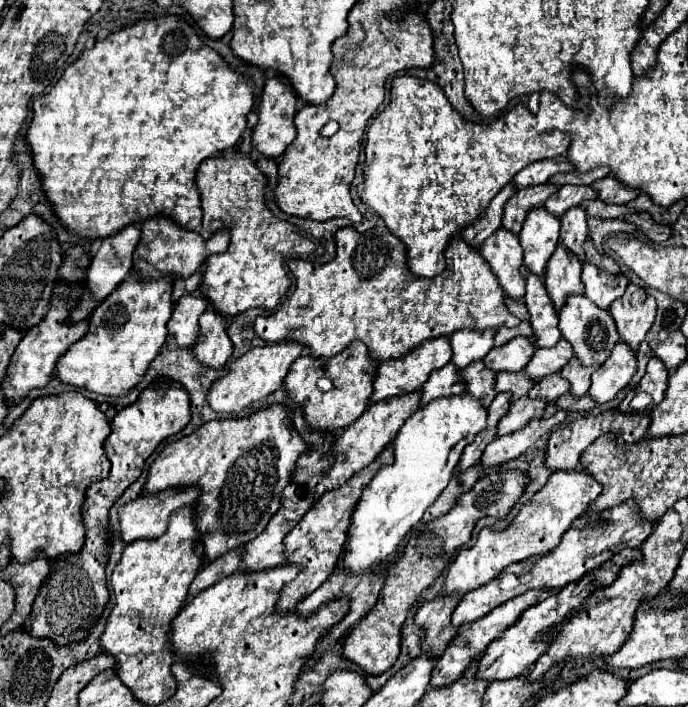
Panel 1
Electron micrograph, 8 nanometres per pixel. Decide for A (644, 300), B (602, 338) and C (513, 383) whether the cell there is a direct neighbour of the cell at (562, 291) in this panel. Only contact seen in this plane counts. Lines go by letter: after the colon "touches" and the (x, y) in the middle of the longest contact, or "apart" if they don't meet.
A: apart
B: touches (567, 299)
C: apart

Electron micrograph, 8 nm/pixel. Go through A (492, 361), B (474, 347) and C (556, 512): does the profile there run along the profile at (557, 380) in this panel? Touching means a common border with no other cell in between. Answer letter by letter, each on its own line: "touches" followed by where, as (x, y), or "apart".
A: apart
B: apart
C: apart

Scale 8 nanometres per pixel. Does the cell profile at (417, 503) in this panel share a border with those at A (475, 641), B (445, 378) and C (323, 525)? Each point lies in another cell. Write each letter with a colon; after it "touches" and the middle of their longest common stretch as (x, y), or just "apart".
A: apart
B: touches (442, 396)
C: touches (360, 498)

